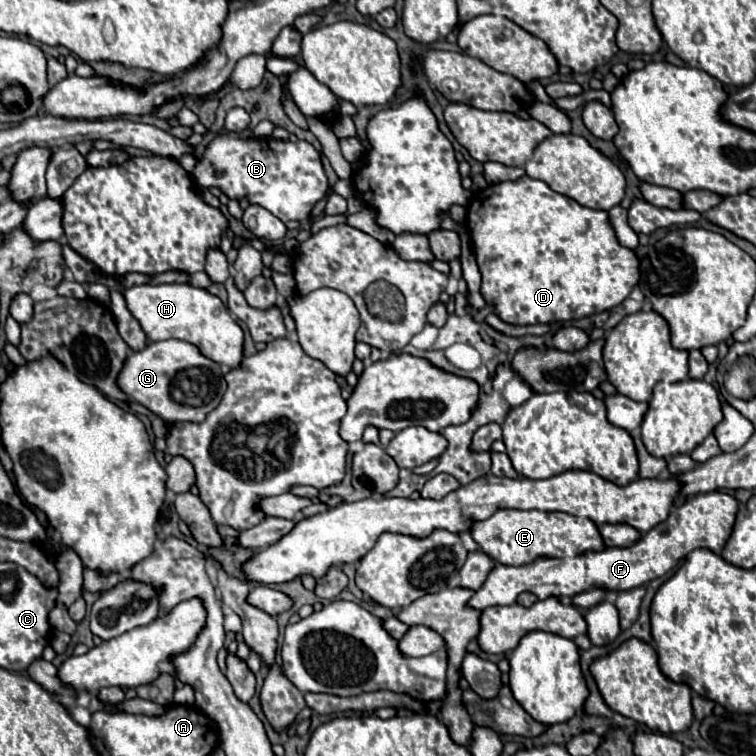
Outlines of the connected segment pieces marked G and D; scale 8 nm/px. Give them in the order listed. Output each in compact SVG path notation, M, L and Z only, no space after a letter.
M174 338L172 340L162 340L162 342L152 342L144 350L132 352L128 356L128 360L122 368L122 376L118 376L118 386L132 400L140 402L142 406L152 410L156 416L160 416L166 422L202 422L202 420L206 420L208 412L220 400L218 396L214 400L210 400L208 404L204 404L204 406L178 404L170 396L170 380L176 376L176 372L192 368L192 366L208 368L210 372L214 372L214 378L222 378L222 366L218 362L212 362L210 358L206 358L194 344L190 344L186 340L174 340Z
M522 176L518 180L508 180L508 182L500 182L500 184L492 184L488 186L476 200L470 202L468 206L468 230L470 230L470 238L472 238L472 246L474 246L474 254L476 254L476 262L482 274L482 298L486 300L488 306L494 308L494 314L514 326L530 326L530 324L550 324L550 322L570 322L570 320L578 320L578 318L586 318L604 310L610 310L614 306L618 306L624 298L628 298L628 294L632 292L632 288L638 284L640 278L640 260L638 256L630 250L624 248L618 242L618 236L610 224L608 212L604 210L592 210L586 208L582 204L578 204L576 200L562 196L554 190L550 190L550 186L542 180L534 180L530 176Z

